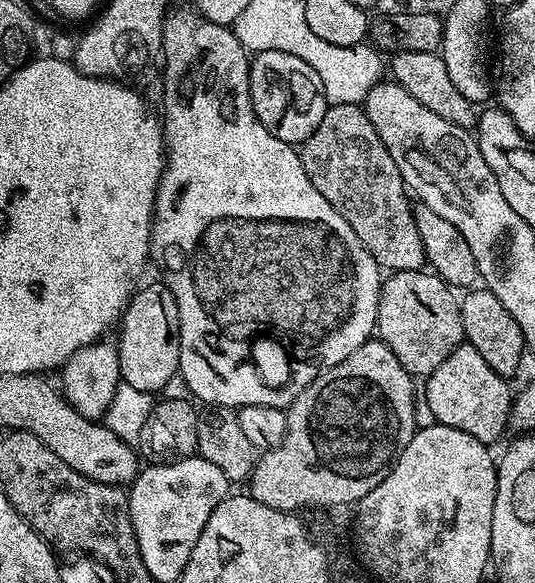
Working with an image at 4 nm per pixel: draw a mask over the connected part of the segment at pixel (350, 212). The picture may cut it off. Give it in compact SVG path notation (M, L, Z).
M362 104L329 105L324 118L320 118L320 126L316 126L316 130L312 130L312 134L300 145L300 155L308 178L312 178L312 186L316 186L316 190L320 190L320 194L324 194L324 198L328 198L330 205L342 215L344 222L348 222L348 226L352 226L352 234L356 234L356 238L360 238L364 250L368 250L368 254L372 254L372 258L378 263L379 269L389 270L390 272L420 272L427 267L424 242L420 242L420 230L416 230L412 200L408 195L406 183L402 181L402 175L398 169L398 161L392 158L392 154L388 154L384 142L380 142L380 134L376 134L376 130L372 126L372 122L368 118L368 114Z

